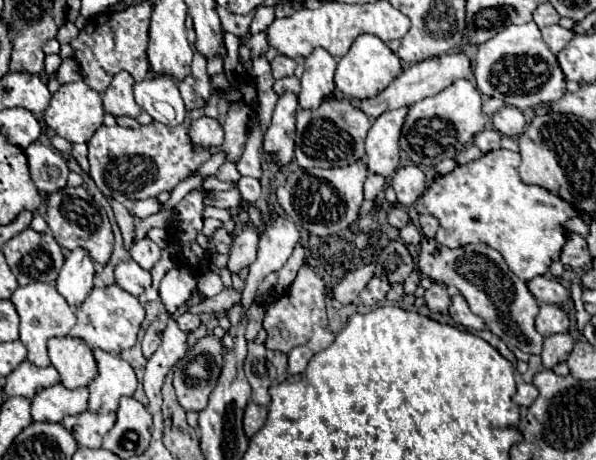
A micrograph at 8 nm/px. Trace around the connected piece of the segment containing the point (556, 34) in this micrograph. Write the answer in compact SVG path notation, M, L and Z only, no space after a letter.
M549 25L549 27L541 29L541 33L543 33L545 45L547 45L553 53L559 53L559 51L573 39L573 35L575 35L573 31L563 29L563 27L559 27L559 25Z

